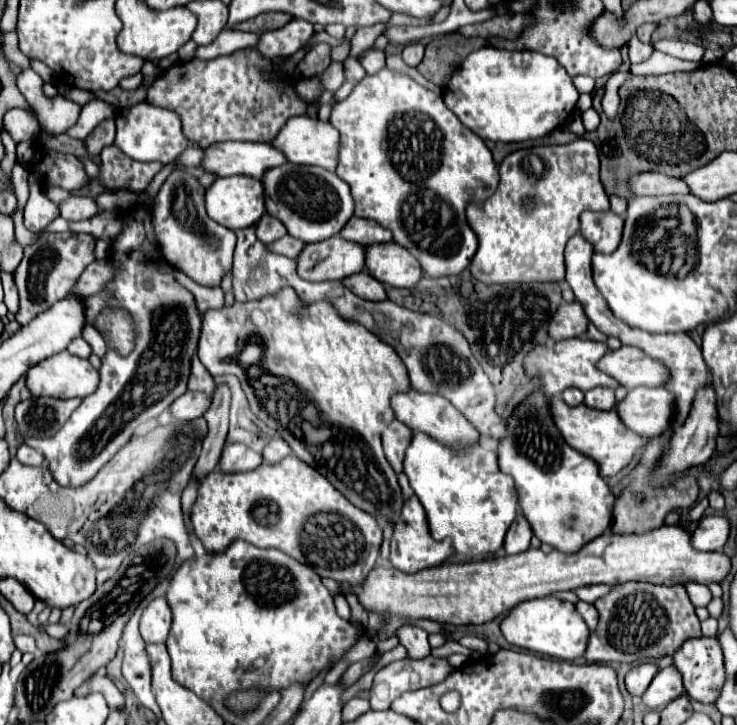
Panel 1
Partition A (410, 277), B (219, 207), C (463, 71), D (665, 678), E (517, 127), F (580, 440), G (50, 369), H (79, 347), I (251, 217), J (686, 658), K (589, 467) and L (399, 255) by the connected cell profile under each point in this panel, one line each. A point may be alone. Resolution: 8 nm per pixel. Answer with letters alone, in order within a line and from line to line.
A L
B I
C E
D
F
G
H
J
K

